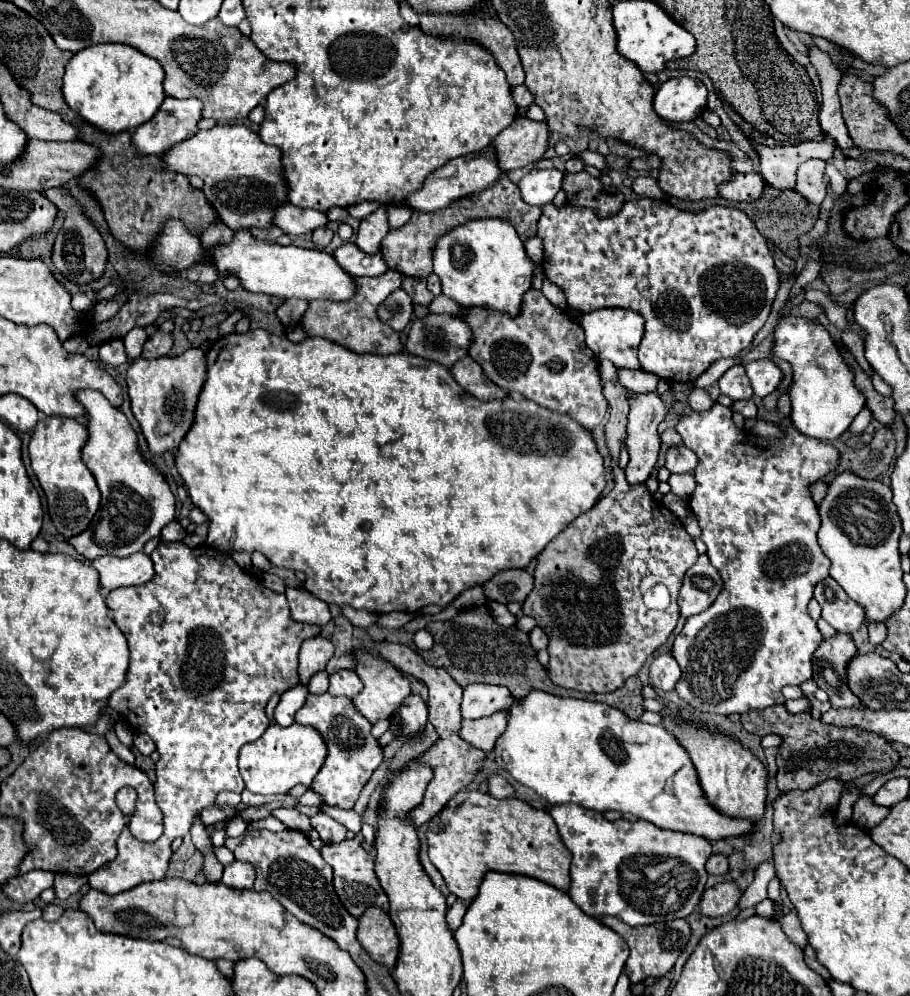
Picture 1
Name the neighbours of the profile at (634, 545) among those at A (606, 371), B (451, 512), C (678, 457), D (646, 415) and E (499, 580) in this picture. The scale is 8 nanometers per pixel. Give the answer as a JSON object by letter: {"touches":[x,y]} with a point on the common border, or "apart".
{"A":{"touches":[610,381]},"B":{"touches":[567,526]},"C":"apart","D":{"touches":[626,421]},"E":{"touches":[531,591]}}

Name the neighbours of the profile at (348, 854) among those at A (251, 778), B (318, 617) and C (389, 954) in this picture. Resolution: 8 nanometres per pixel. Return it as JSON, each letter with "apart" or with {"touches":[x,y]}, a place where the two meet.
{"A":"apart","B":"apart","C":{"touches":[374,906]}}

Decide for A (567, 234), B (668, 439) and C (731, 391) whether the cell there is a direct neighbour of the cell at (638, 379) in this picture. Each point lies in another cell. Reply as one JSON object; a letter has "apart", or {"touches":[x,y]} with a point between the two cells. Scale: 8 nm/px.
{"A":{"touches":[651,373]},"B":"apart","C":"apart"}

